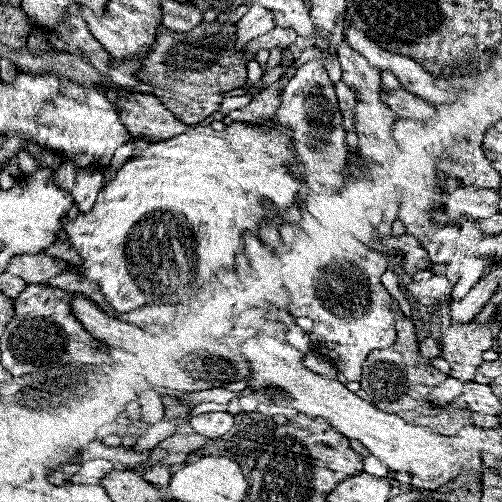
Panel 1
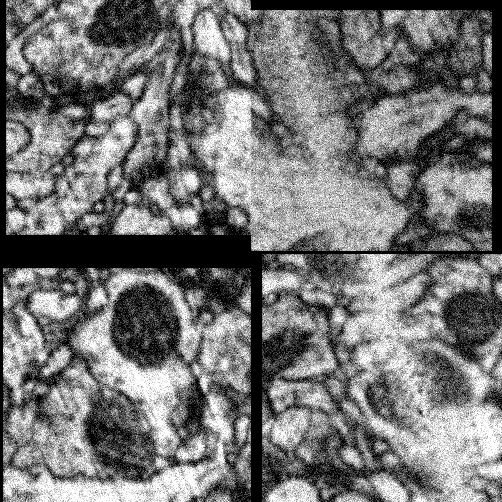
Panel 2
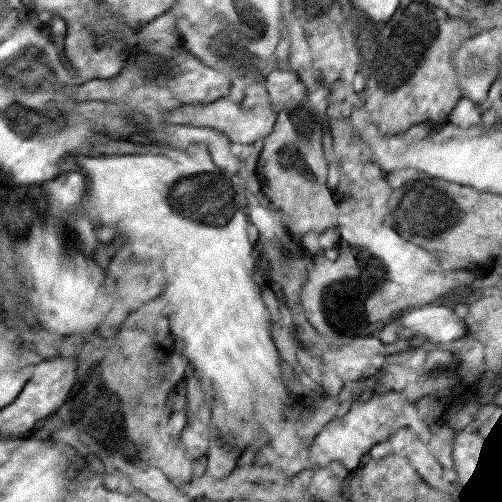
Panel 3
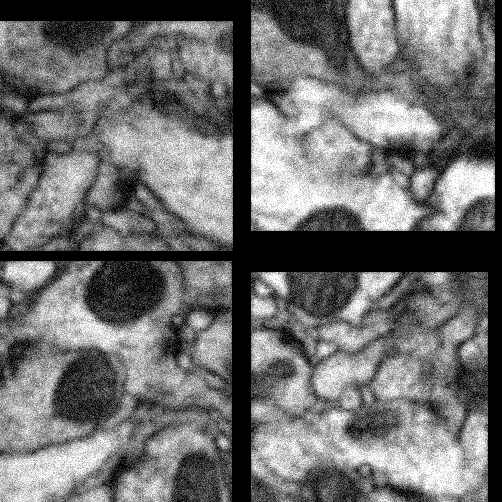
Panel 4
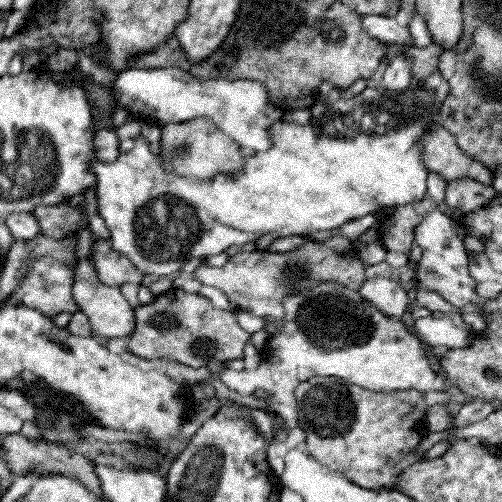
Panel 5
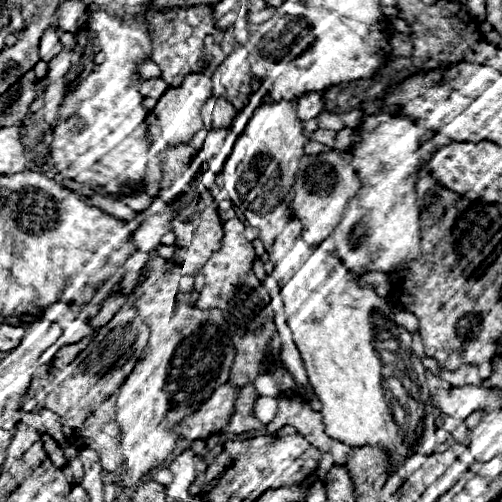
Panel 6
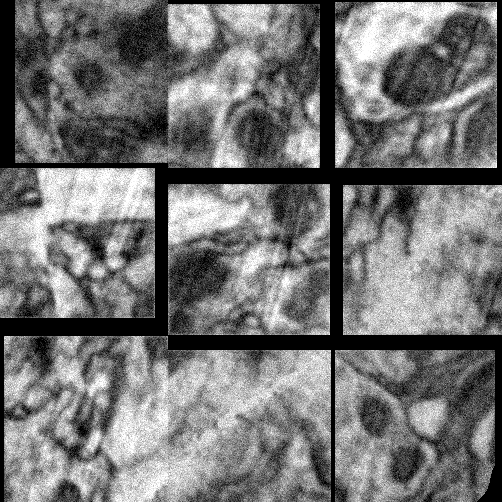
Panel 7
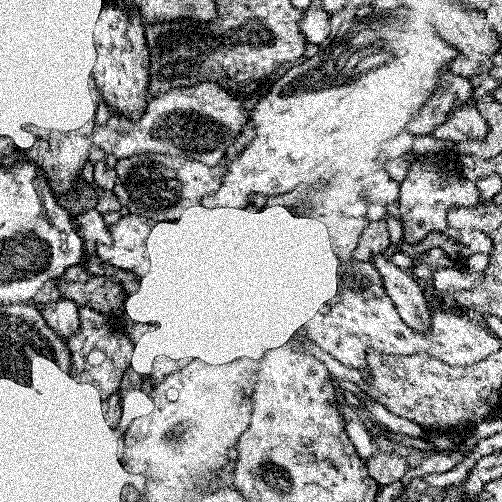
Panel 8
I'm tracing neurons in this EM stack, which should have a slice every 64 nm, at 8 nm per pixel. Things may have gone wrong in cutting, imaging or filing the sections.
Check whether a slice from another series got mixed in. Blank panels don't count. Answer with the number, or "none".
none

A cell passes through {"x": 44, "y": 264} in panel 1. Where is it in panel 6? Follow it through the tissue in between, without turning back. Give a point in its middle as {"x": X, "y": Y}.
{"x": 234, "y": 75}

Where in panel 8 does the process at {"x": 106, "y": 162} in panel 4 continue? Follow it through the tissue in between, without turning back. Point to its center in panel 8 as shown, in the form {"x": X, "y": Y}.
{"x": 376, "y": 188}

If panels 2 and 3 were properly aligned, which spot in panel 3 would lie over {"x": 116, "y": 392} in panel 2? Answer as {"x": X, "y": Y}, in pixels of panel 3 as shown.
{"x": 408, "y": 238}

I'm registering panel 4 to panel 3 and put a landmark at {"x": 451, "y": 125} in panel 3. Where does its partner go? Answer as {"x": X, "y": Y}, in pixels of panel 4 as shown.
{"x": 107, "y": 481}

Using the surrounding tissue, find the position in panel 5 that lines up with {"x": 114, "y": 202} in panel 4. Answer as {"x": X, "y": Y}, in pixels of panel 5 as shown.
{"x": 387, "y": 239}

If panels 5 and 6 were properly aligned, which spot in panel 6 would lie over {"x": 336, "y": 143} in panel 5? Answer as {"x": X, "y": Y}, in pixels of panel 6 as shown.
{"x": 365, "y": 331}

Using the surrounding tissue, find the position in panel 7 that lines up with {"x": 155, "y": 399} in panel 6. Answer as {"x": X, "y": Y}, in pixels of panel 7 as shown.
{"x": 167, "y": 375}

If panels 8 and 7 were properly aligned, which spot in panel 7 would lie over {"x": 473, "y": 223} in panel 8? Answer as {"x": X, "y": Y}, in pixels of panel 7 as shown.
{"x": 56, "y": 411}

